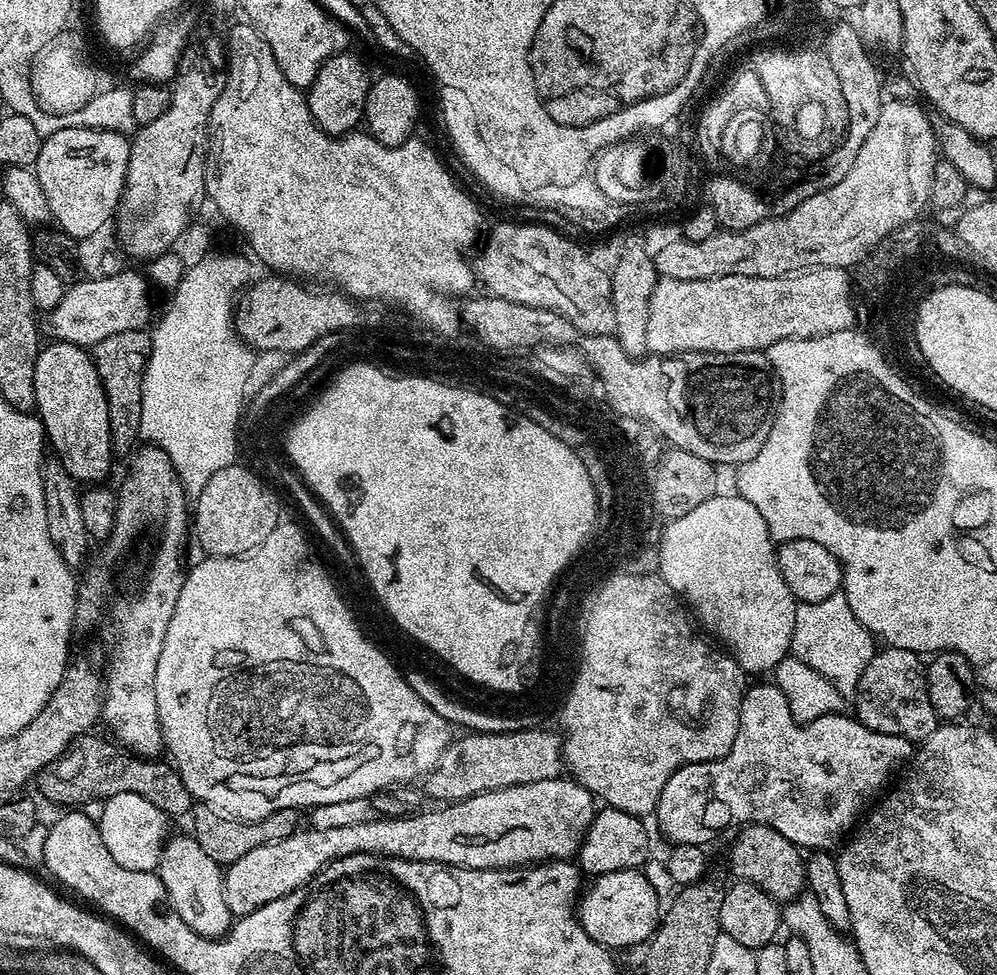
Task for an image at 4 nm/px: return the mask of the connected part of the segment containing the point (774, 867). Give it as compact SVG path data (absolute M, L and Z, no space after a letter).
M750 824L739 829L736 841L728 852L728 864L737 881L758 886L766 895L777 902L795 899L805 891L804 866L806 863L801 849L791 844L778 830L765 824Z

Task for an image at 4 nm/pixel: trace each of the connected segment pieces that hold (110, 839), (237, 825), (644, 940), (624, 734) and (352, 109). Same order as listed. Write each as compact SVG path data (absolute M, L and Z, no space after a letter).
M114 794L103 801L104 808L98 815L98 827L102 834L102 842L106 842L106 850L118 866L126 866L126 870L142 870L156 872L160 862L160 851L164 849L164 841L169 839L168 824L170 817L154 802L146 802L138 794Z
M196 802L193 803L190 813L191 820L190 832L191 835L195 836L198 846L202 846L202 850L206 850L206 854L209 854L210 858L213 858L217 864L227 866L251 850L257 849L258 846L292 836L301 825L302 812L298 808L283 808L268 815L263 820L246 821L236 817L228 817L208 804Z
M635 868L597 875L578 900L578 919L590 938L609 950L647 945L662 920L662 904L656 888Z
M645 574L641 579L625 577L612 580L612 583L604 588L604 596L600 596L600 604L596 604L592 620L588 620L588 644L584 644L584 672L580 672L580 684L576 684L575 691L562 700L564 704L562 760L567 771L568 768L572 771L569 772L571 779L581 784L597 801L603 802L607 807L617 808L639 818L646 818L659 804L661 807L662 797L665 795L670 778L678 770L682 770L682 766L720 760L730 754L734 738L740 729L742 698L746 691L746 683L744 684L746 673L738 666L735 658L725 660L723 656L716 656L716 653L696 639L687 621L684 620L683 613L680 612L680 606L676 608L679 596L668 596L668 589L665 582L656 574Z
M352 50L339 52L337 56L332 56L328 59L318 70L314 82L306 90L308 109L313 118L316 119L316 125L323 132L328 132L332 136L347 136L349 132L359 125L356 123L361 123L364 120L364 107L366 106L368 91L372 88L373 79L373 73L368 73L367 66L352 53Z

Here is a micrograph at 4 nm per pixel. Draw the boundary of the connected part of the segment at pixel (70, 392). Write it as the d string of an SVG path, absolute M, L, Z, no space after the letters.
M61 340L45 343L36 359L34 370L34 394L36 395L35 415L44 425L47 443L54 451L55 459L66 466L66 470L77 482L104 482L112 468L114 453L110 434L110 410L106 402L104 387L93 362L89 349L79 348L76 344L67 344Z

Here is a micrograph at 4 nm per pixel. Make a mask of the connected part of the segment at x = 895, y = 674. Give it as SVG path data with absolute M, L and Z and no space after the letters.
M884 646L870 658L869 665L862 671L861 680L857 684L854 702L856 702L854 709L856 719L861 720L870 730L878 730L882 734L894 734L913 742L923 742L926 738L930 738L930 734L934 734L938 726L936 711L934 706L930 706L925 661L917 653L905 648Z

